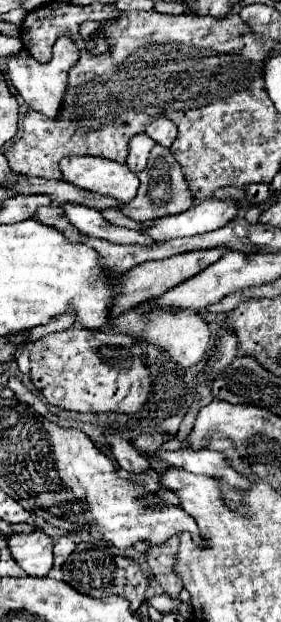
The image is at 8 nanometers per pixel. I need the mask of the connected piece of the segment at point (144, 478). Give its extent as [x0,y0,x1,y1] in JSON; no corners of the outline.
[129,467,159,493]

